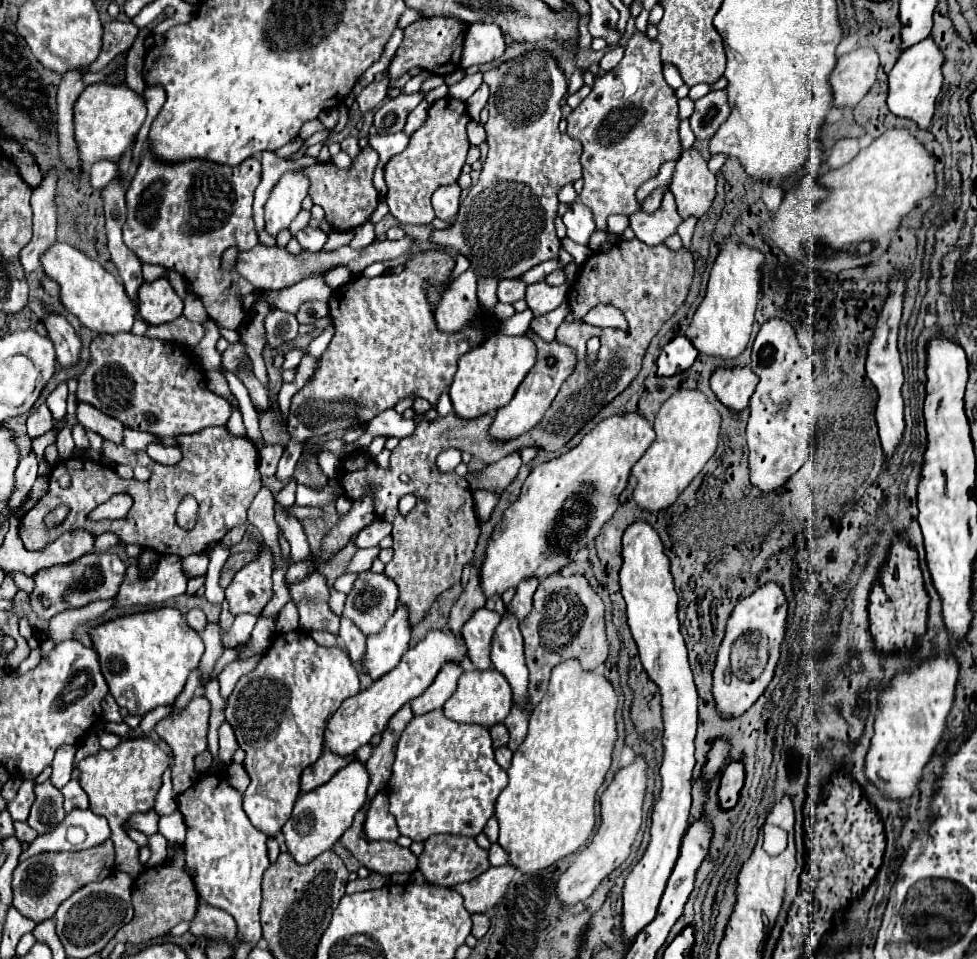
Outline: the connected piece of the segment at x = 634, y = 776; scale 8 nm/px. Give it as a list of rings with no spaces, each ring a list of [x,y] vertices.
[[[637,755],[635,761],[623,767],[607,791],[601,795],[601,827],[591,839],[591,843],[577,855],[575,863],[559,877],[557,895],[561,903],[573,905],[587,899],[595,887],[625,859],[631,855],[631,847],[643,823],[643,801],[647,791],[647,759],[645,755]]]

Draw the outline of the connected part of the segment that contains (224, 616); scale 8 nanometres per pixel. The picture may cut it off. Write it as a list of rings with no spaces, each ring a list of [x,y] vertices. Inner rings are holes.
[[[226,599],[221,603],[221,617],[219,617],[219,625],[221,625],[221,629],[223,629],[223,631],[229,631],[229,629],[231,629],[231,625],[233,625],[233,615],[231,615],[231,611],[229,611],[229,604]]]

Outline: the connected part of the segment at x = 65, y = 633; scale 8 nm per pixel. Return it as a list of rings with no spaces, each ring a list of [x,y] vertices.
[[[114,598],[108,600],[99,600],[95,603],[89,603],[83,609],[69,609],[63,613],[57,613],[49,621],[49,639],[53,639],[55,645],[73,639],[75,631],[83,625],[87,625],[91,619],[99,619],[107,609],[114,605]]]

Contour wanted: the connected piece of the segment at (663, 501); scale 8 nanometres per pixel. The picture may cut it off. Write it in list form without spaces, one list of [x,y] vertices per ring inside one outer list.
[[[681,389],[663,403],[659,413],[655,415],[653,427],[657,437],[645,451],[645,455],[635,463],[631,473],[639,481],[635,487],[635,501],[651,511],[661,511],[675,503],[681,491],[713,457],[719,445],[721,415],[703,391]]]

